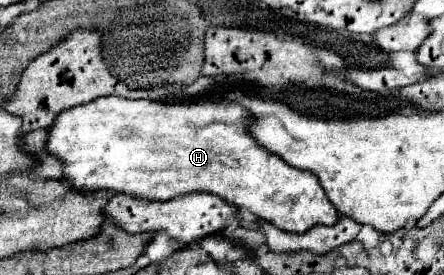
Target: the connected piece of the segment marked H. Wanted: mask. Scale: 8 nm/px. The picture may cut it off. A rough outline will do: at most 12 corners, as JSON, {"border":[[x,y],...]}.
{"border":[[105,96],[47,148],[83,192],[205,190],[287,232],[341,216],[233,102]]}

